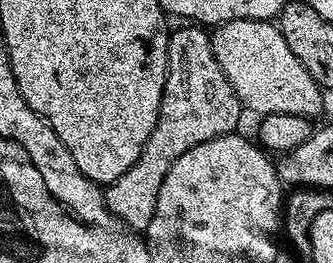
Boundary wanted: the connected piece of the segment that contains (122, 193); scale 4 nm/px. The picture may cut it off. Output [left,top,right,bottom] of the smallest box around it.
[103,26,245,230]

